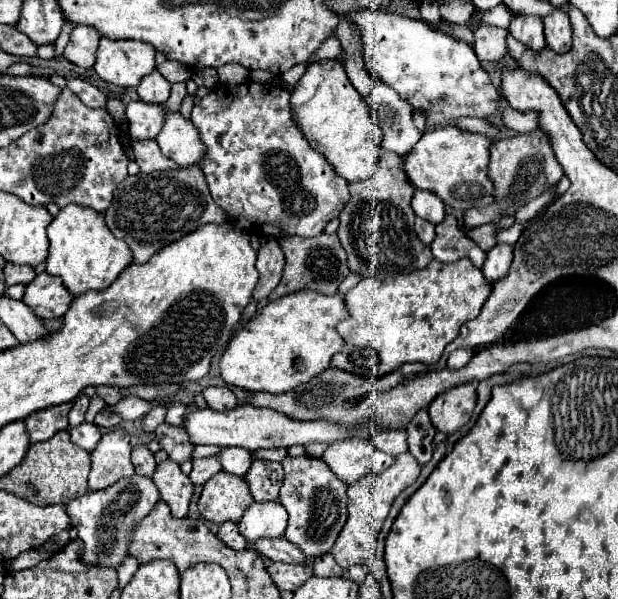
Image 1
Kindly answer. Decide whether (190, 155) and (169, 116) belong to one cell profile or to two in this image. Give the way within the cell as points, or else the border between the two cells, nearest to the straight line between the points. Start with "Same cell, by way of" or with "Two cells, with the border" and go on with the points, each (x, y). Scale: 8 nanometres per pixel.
Same cell, by way of (175, 137)

